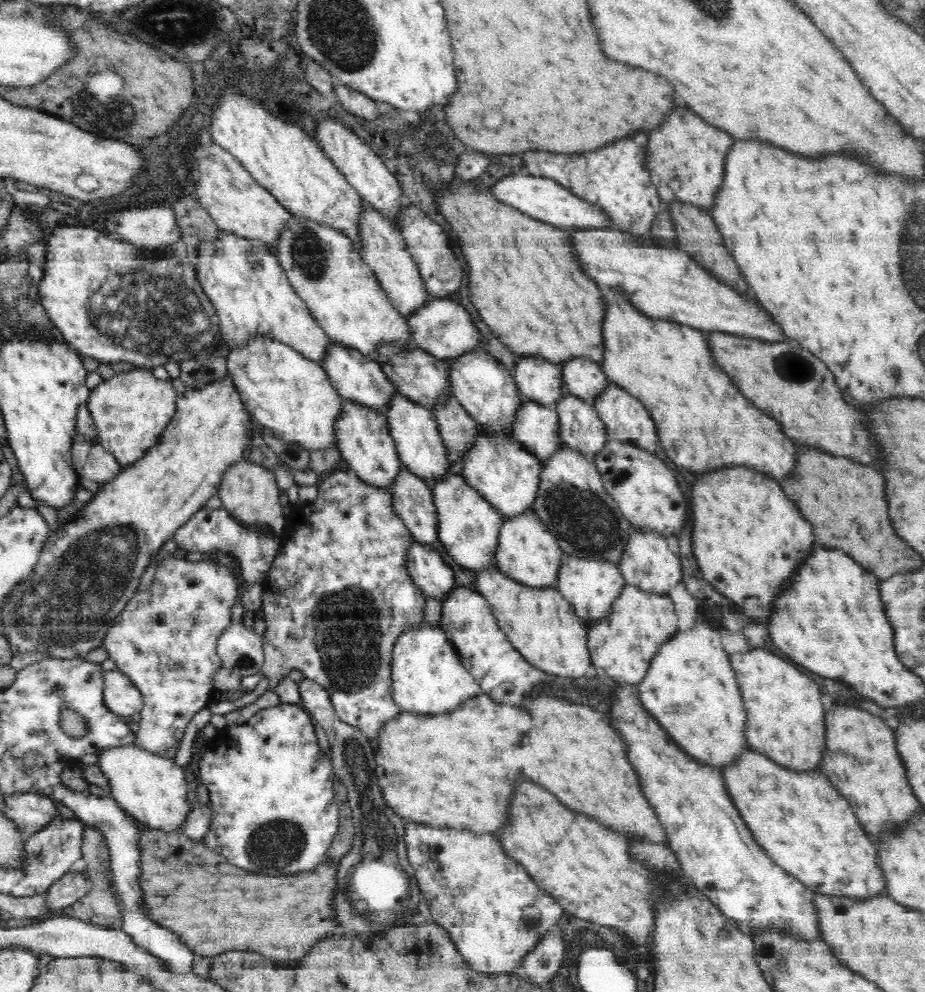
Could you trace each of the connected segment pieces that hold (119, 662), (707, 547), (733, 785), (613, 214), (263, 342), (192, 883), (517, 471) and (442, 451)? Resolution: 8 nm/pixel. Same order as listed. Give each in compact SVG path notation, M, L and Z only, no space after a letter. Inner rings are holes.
M170 555L158 564L154 578L147 590L136 590L135 596L120 612L118 622L108 628L101 645L107 650L108 658L115 661L117 669L126 673L142 693L144 706L140 712L139 730L135 733L135 746L174 759L191 718L210 702L216 692L213 676L222 667L221 658L217 655L217 642L232 624L231 610L240 598L239 582L227 564L203 560L192 562Z
M744 466L702 474L690 490L690 546L694 548L704 578L714 590L728 596L744 616L762 624L764 616L768 616L768 600L772 600L776 584L788 576L792 560L796 560L796 556L802 560L800 552L808 552L808 544L814 542L812 526L800 516L794 502L790 502L782 490L776 480Z
M744 750L738 760L721 772L726 782L726 790L734 806L740 812L742 821L753 834L755 841L766 851L766 854L784 870L793 874L812 894L848 897L853 899L870 899L873 896L884 896L883 874L876 863L876 845L868 836L848 800L840 795L838 789L828 782L828 778L816 770L812 772L794 772L788 770L770 758ZM766 776L772 776L772 784L760 784Z
M634 132L622 140L616 140L596 152L584 152L584 154L552 154L544 150L528 150L524 152L524 166L530 174L534 176L546 176L564 188L570 189L576 196L590 201L604 208L608 217L616 227L624 227L624 232L634 236L648 234L652 228L652 223L656 215L661 211L662 204L656 187L652 185L650 174L646 170L646 144L648 144L648 134L646 132Z
M252 336L250 342L246 342L240 348L234 348L226 362L229 378L255 424L271 428L285 441L298 443L309 451L337 446L333 426L340 418L343 402L338 391L332 387L321 363L305 357L292 346L281 344L279 340L269 336Z
M143 828L139 832L139 881L141 896L144 896L143 910L147 912L149 920L153 920L159 926L163 926L174 932L180 942L186 944L193 954L198 956L212 956L222 954L224 951L248 951L262 955L264 958L270 959L272 962L283 965L294 965L304 958L304 954L308 952L308 944L312 944L312 940L322 940L326 938L326 934L332 932L332 926L337 924L328 924L335 922L333 912L331 912L331 899L334 898L334 890L337 887L335 874L337 872L338 862L334 860L324 860L324 863L316 868L315 872L308 875L278 875L269 876L268 874L256 874L248 870L244 870L232 864L228 859L211 848L208 848L202 841L198 842L188 838L180 832L164 832L154 831L152 829Z
M479 426L471 448L464 452L462 475L467 483L475 488L500 514L508 516L519 515L524 509L532 508L537 490L539 489L541 460L538 460L531 452L528 452L520 441L513 436L488 435L487 428Z
M398 392L388 402L388 412L384 416L387 418L402 466L431 486L434 480L448 473L452 466L433 412Z

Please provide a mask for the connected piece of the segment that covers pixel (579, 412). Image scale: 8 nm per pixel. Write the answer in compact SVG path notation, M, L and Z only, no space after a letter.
M563 394L554 409L559 416L559 438L565 446L593 457L606 444L605 426L590 402Z

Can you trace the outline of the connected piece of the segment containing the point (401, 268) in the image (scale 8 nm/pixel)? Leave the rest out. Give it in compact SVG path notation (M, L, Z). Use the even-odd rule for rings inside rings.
M363 201L360 204L359 229L359 253L364 262L373 271L382 291L386 293L392 307L408 318L416 309L422 308L431 299L426 291L424 281L421 280L420 270L413 262L412 255L405 249L404 237L396 224L392 223L384 213L372 207L372 203Z

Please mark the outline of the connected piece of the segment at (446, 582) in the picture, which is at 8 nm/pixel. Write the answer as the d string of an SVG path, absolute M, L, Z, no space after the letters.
M412 540L405 557L405 567L412 582L422 589L424 596L443 603L444 596L456 586L452 568L444 562L440 552L424 543Z

